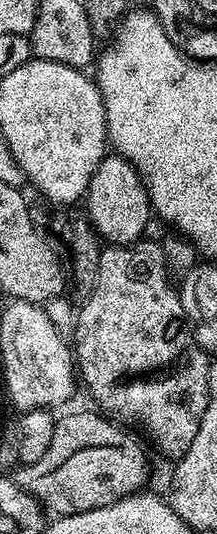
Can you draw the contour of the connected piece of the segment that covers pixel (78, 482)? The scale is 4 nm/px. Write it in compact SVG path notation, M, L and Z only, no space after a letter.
M72 412L55 421L52 442L44 456L32 465L22 466L19 485L29 490L45 505L54 506L59 515L78 514L98 507L110 506L130 494L141 491L148 476L148 460L141 448L124 434L109 417L94 412Z

